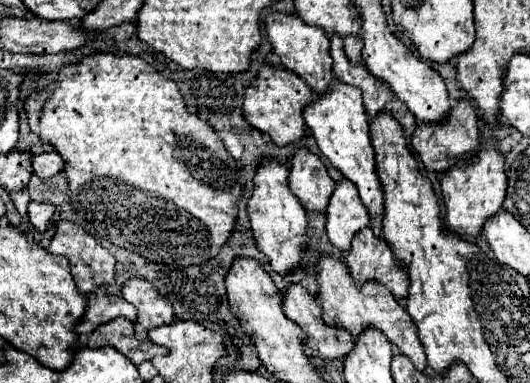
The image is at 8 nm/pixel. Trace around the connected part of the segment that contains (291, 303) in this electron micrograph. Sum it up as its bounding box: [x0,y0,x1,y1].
[282,284,354,360]

